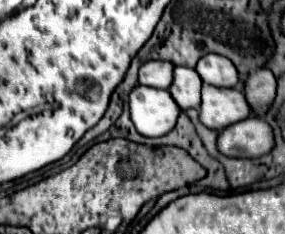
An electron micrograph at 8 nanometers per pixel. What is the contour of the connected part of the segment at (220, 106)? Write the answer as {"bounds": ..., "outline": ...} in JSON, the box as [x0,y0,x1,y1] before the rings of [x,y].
{"bounds":[200,87,250,129],"outline":[[[202,87],[202,105],[200,105],[200,121],[210,129],[226,129],[232,123],[244,121],[250,117],[250,105],[240,89],[224,89],[224,87]]]}

